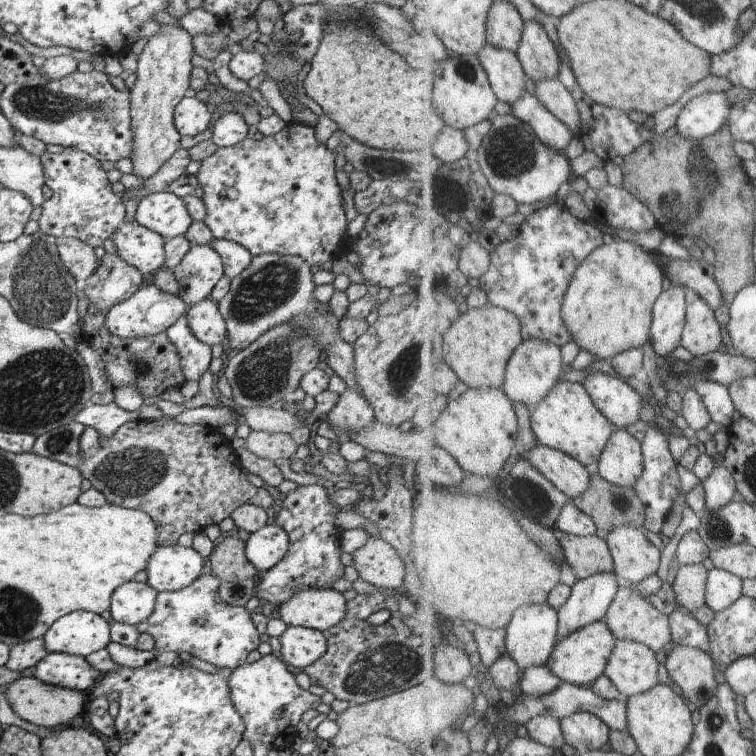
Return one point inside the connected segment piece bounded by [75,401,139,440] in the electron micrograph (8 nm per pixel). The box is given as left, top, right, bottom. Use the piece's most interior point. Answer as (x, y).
(106, 419)

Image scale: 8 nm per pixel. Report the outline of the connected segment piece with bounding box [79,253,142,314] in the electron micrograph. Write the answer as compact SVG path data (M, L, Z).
M105 254L85 282L79 294L86 294L102 314L114 305L128 300L141 287L142 273L122 260L117 254Z

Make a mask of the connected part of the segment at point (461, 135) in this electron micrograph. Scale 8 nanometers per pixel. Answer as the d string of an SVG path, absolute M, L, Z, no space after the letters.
M448 125L443 130L440 140L433 148L435 153L447 163L456 162L473 155L471 140L464 129Z

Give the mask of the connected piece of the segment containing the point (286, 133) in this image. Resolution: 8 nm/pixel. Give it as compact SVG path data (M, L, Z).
M293 121L262 140L246 138L231 147L218 147L214 154L201 162L197 177L206 209L203 221L214 239L237 242L252 257L262 253L296 255L314 268L333 260L334 254L340 252L348 221L342 208L341 188L336 181L335 153L316 138L314 129Z

